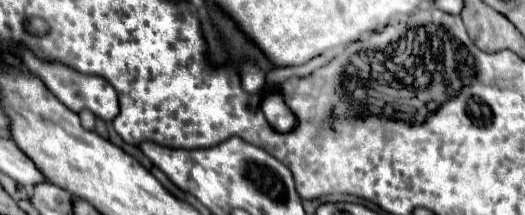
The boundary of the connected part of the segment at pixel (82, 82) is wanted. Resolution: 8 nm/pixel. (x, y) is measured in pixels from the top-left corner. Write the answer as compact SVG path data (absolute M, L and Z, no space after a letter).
M22 51L20 57L22 57L26 69L32 71L34 75L38 75L44 81L44 85L52 91L52 95L56 99L60 99L60 103L64 103L74 113L82 111L82 109L90 109L96 117L100 117L104 121L112 121L118 115L118 97L106 79L100 79L94 75L80 75L78 71L72 71L72 69L60 67L60 65L52 65L52 63L40 63L34 55L28 55L28 51Z

